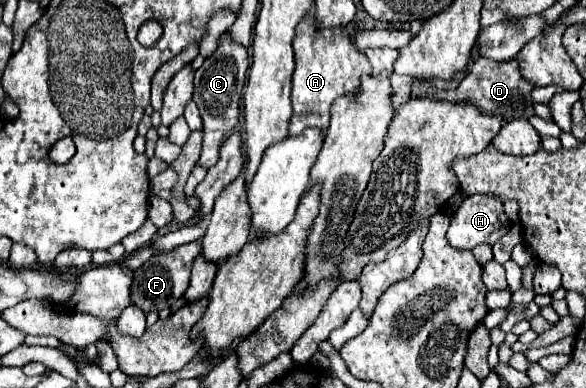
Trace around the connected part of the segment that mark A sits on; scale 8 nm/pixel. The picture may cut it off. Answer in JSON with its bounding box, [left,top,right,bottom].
[288,16,370,136]

